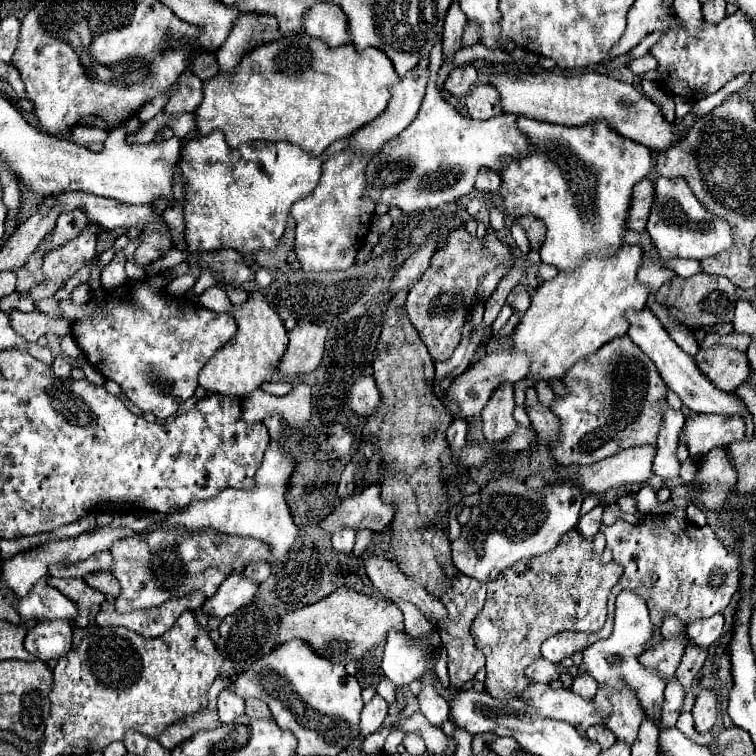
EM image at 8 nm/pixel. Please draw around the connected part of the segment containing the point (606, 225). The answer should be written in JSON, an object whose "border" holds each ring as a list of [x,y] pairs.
{"border":[[[518,116],[516,126],[528,138],[528,144],[534,150],[528,154],[528,158],[506,158],[502,162],[500,196],[510,216],[530,214],[546,224],[546,240],[540,248],[542,262],[556,266],[560,272],[572,272],[590,256],[616,254],[622,248],[624,232],[628,230],[626,218],[632,200],[632,188],[652,170],[650,148],[620,136],[602,120],[586,126],[558,126],[532,120],[528,116]]]}

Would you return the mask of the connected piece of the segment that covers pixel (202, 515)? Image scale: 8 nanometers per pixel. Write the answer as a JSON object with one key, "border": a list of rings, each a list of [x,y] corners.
{"border":[[[270,442],[262,466],[254,474],[254,486],[246,490],[226,488],[216,498],[190,502],[186,508],[172,512],[166,518],[166,526],[182,526],[188,532],[202,532],[202,528],[214,528],[222,534],[248,536],[264,542],[270,548],[270,564],[276,564],[294,544],[298,528],[292,520],[292,514],[286,504],[286,488],[290,474],[294,470],[294,458],[286,456],[278,442]]]}

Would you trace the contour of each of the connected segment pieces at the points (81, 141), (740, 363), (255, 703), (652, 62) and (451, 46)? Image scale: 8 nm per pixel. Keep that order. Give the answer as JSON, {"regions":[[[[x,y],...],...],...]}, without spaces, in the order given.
{"regions":[[[[78,125],[72,129],[70,140],[80,146],[86,146],[86,144],[104,143],[107,137],[108,131],[106,130],[94,128],[94,126]]],[[[714,346],[710,350],[700,348],[694,356],[700,372],[724,392],[734,392],[750,374],[750,364],[744,352],[726,346]]],[[[248,698],[246,700],[246,716],[248,718],[270,718],[270,710],[262,700]]],[[[646,54],[646,56],[630,62],[630,70],[632,70],[634,74],[646,74],[646,72],[650,72],[650,70],[654,70],[654,68],[656,68],[656,58],[654,58],[652,54]]],[[[452,4],[446,22],[444,22],[444,38],[442,38],[442,52],[444,52],[444,62],[452,62],[454,54],[462,48],[462,32],[466,26],[468,18],[460,10],[458,4]]]]}

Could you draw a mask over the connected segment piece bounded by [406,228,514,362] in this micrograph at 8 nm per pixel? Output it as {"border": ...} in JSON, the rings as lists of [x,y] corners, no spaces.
{"border":[[[466,228],[450,230],[444,248],[438,248],[434,252],[430,268],[412,286],[406,300],[410,322],[416,326],[420,338],[424,340],[430,356],[436,362],[448,360],[454,348],[460,344],[462,326],[480,302],[476,296],[480,280],[500,264],[512,266],[512,260],[514,258],[510,248],[504,242],[500,242],[492,230],[488,230],[484,238],[472,236]]]}

